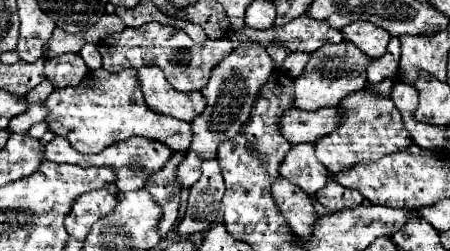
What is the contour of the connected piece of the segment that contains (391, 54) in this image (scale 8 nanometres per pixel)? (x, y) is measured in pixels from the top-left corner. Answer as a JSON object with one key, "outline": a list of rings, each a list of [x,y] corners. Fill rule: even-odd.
{"outline":[[[392,38],[386,54],[382,58],[370,58],[368,84],[378,84],[386,78],[396,78],[398,76],[398,60],[400,60],[400,40]]]}

